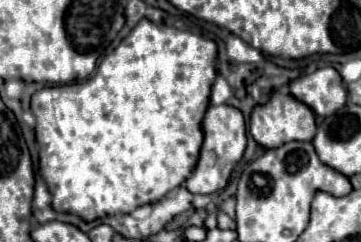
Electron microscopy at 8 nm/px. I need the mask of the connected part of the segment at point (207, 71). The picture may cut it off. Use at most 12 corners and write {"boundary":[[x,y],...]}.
{"boundary":[[139,21],[31,97],[55,211],[95,219],[193,171],[217,45]]}

